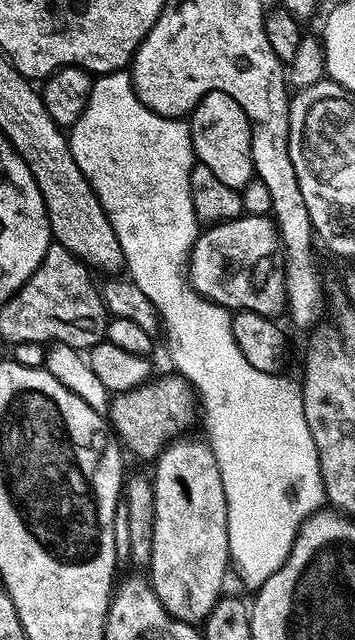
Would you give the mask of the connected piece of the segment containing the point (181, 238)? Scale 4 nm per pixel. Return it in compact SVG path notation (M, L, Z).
M122 70L120 72L106 72L94 79L93 89L87 98L87 106L80 118L68 129L67 135L69 137L69 149L79 166L79 170L83 170L91 190L99 198L99 202L119 238L119 246L123 246L128 279L132 280L135 286L139 286L139 290L143 290L143 294L147 294L147 298L151 298L157 315L163 323L163 332L165 328L166 334L169 335L169 356L173 359L174 366L177 367L174 369L192 384L194 391L199 395L199 404L203 409L203 424L205 420L205 432L209 435L207 443L213 449L213 457L219 466L219 474L223 482L223 494L227 498L229 558L235 568L237 564L238 570L241 571L242 582L250 590L259 589L263 586L263 582L267 582L267 578L271 578L271 574L275 574L275 570L279 570L279 566L283 566L287 554L291 554L291 546L295 542L297 532L301 529L301 523L326 503L325 487L321 481L321 471L319 470L319 458L315 450L315 438L311 438L311 430L307 426L307 418L303 414L303 394L300 383L296 379L293 381L291 377L285 376L286 374L255 370L255 366L251 366L251 362L247 362L247 358L243 358L243 350L239 350L239 346L235 342L233 316L230 309L221 304L216 304L214 300L208 300L206 296L199 295L194 290L193 285L189 283L187 275L189 254L198 238L199 225L191 202L191 170L195 163L195 157L192 147L181 148L181 136L183 140L182 121L152 112L142 100L138 100L136 92L133 91L130 73Z

